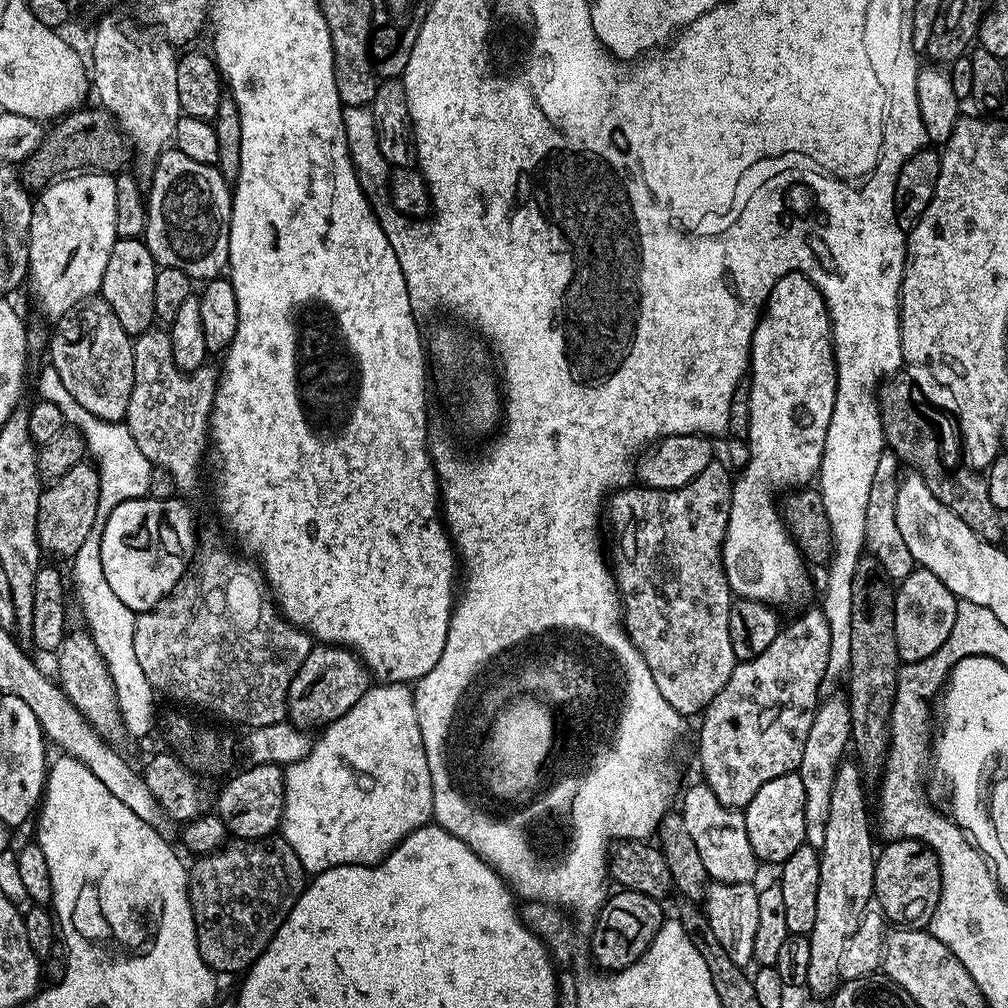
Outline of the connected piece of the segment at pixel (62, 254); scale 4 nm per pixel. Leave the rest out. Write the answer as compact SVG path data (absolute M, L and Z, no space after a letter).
M88 170L83 174L69 174L53 180L35 197L28 231L27 279L30 284L32 280L32 292L45 317L67 317L77 305L93 299L99 293L102 274L106 274L106 262L110 262L110 250L118 239L114 226L115 189L116 181L109 173Z

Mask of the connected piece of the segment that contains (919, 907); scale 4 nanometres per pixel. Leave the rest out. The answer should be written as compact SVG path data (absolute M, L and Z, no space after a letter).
M890 840L883 846L876 857L872 890L885 921L896 926L916 926L931 921L940 901L939 856L930 846L917 840Z

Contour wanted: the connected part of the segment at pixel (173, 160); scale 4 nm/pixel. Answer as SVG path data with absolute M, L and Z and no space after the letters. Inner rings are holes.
M175 146L158 157L150 173L152 185L146 188L148 221L144 245L162 268L182 270L193 281L215 280L228 267L232 193L218 167L186 158Z

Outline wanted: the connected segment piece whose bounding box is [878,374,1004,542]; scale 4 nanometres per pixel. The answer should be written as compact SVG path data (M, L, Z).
M897 374L879 385L878 399L885 445L911 471L920 473L926 486L930 486L934 498L958 514L958 518L962 518L962 522L966 522L974 534L984 540L999 541L999 536L1004 532L1004 524L1000 521L1003 520L1002 513L994 506L994 502L990 502L987 479L976 470L947 472L944 469L944 464L940 461L940 436L936 433L931 418L924 413L926 401L919 388L907 375Z

